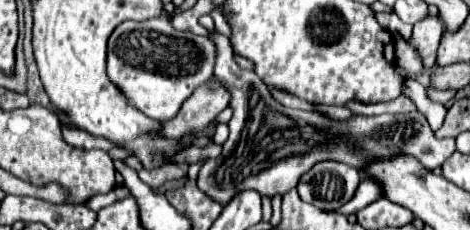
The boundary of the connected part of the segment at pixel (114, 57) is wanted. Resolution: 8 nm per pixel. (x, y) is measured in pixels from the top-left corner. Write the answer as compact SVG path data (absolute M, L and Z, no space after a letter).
M167 18L147 22L123 22L109 36L107 74L111 82L125 90L129 102L141 108L149 118L167 122L177 116L183 102L197 86L213 76L217 48L211 38L179 32Z

